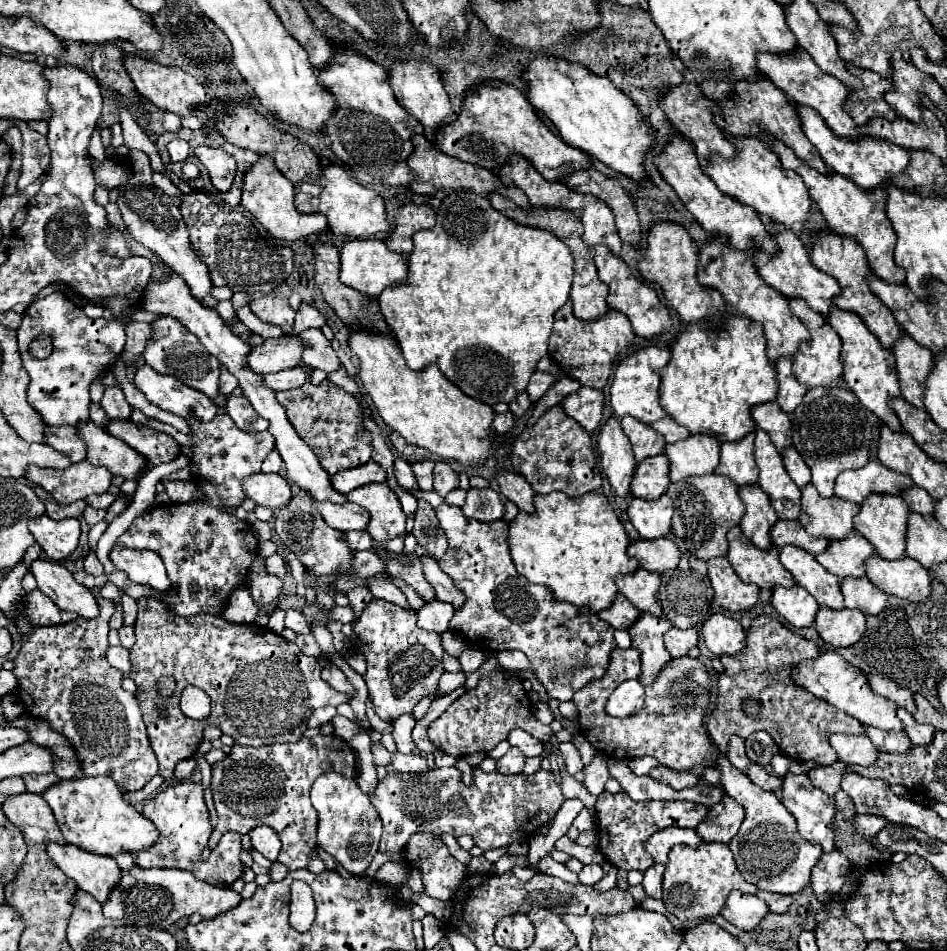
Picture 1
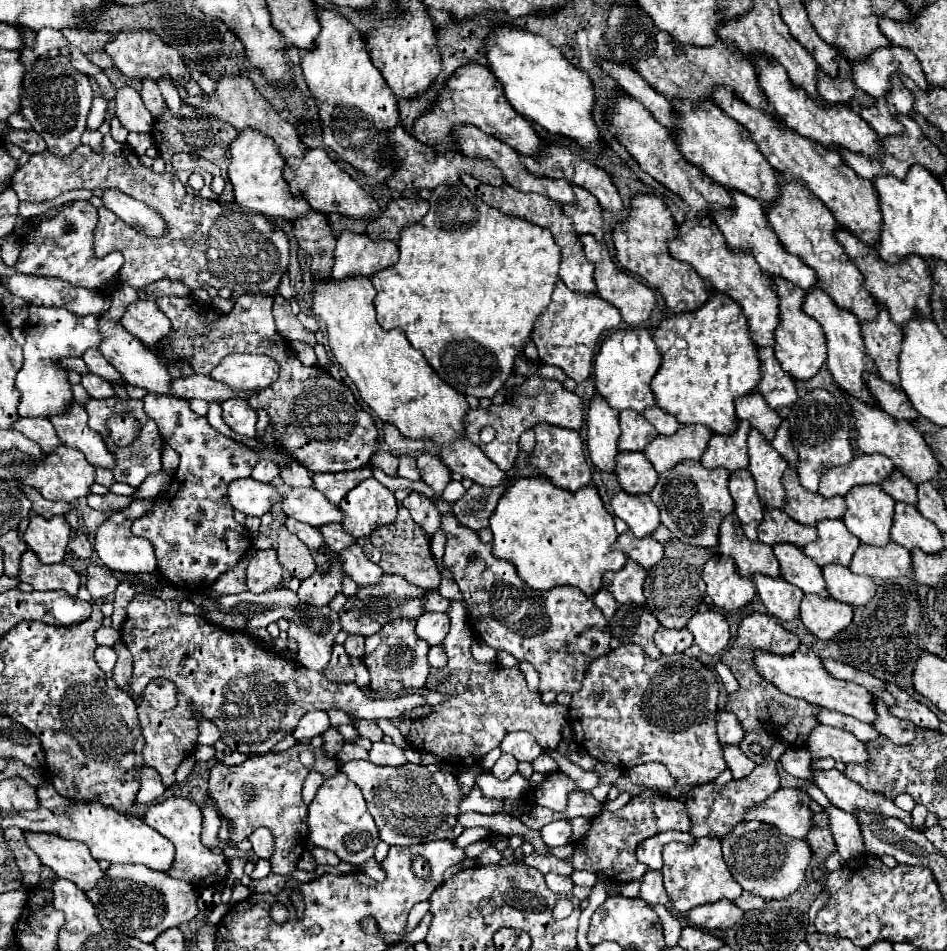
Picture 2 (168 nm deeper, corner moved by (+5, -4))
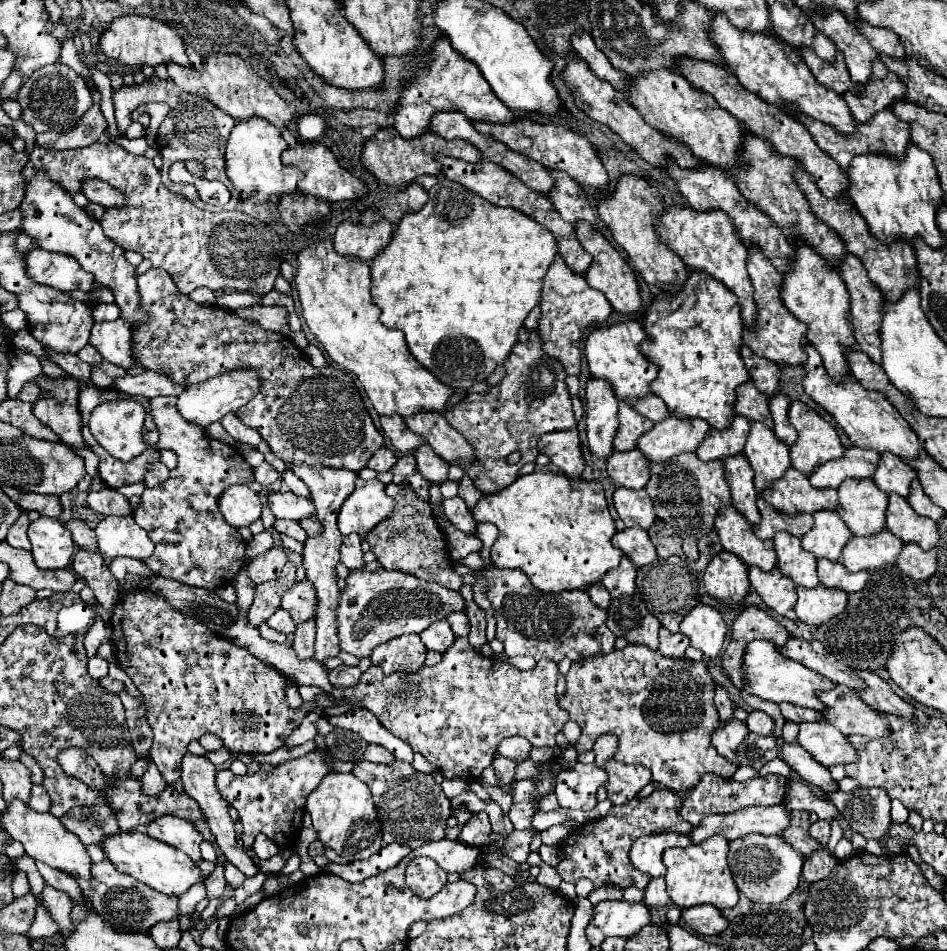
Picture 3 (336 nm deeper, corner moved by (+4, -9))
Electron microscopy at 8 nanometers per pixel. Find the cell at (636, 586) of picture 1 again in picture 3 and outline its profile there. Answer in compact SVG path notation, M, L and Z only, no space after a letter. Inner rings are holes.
M623 556L621 564L603 576L601 584L607 588L611 598L631 596L635 592L635 576L637 576L637 568L631 564L627 556Z

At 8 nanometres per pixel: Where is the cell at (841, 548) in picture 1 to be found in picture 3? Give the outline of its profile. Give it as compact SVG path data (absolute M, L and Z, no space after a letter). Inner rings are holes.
M821 510L813 514L813 528L801 538L801 542L805 550L815 554L815 558L829 558L835 562L851 536L851 530L837 512Z

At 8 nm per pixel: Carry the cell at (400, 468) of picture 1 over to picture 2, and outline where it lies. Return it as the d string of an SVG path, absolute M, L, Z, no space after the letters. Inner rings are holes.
M378 451L374 457L372 457L372 465L382 469L388 477L396 477L396 471L398 471L398 457L394 457L392 453L386 453L386 451Z

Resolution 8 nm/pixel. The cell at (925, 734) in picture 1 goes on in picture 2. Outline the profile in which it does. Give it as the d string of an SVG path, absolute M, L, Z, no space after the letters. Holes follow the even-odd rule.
M876 699L876 713L878 719L874 723L874 729L878 729L878 733L888 737L896 745L908 745L910 741L914 741L918 727L912 725L910 721L902 721L890 715L890 707L882 699Z

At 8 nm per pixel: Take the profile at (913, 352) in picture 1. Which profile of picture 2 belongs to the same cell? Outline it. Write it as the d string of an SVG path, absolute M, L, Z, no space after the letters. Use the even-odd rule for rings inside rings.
M878 305L878 307L880 307L880 313L876 321L862 325L862 337L864 337L868 355L874 359L878 367L880 377L898 387L900 385L898 353L902 347L904 333L896 323L892 323L886 307L884 305Z

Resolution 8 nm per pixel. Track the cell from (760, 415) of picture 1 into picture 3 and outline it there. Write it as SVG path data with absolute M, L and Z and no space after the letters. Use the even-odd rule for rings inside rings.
M751 380L743 382L743 386L737 388L735 414L745 416L749 422L763 422L769 416L767 396L759 394L759 390L755 390L755 386L751 386Z

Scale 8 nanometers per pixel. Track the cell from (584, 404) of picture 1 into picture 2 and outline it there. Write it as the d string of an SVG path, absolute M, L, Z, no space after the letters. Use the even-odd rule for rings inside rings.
M518 357L516 361L516 375L526 375L528 381L520 387L514 387L514 401L512 403L504 403L504 405L490 405L488 409L470 409L468 415L466 415L466 437L472 439L472 443L476 447L480 447L484 451L484 455L488 455L488 459L492 459L502 471L508 471L512 469L514 461L516 461L516 455L518 455L518 437L532 429L534 425L546 421L546 423L552 423L556 427L566 427L566 429L574 429L574 431L580 431L582 425L584 425L584 403L582 399L572 393L572 391L566 391L558 381L550 381L550 379L540 379L538 373L536 373L536 367L538 363L528 363L522 357ZM484 425L492 425L494 431L496 431L496 439L488 445L484 445L480 439L478 439L478 433Z

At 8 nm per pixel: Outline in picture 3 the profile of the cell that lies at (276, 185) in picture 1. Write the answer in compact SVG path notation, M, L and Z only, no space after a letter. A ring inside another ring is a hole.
M249 118L235 124L225 146L225 168L229 180L241 192L241 200L251 204L267 204L285 192L297 190L297 182L303 178L303 172L299 172L297 166L285 166L281 162L281 152L285 148L287 142L283 140L281 130L265 118Z

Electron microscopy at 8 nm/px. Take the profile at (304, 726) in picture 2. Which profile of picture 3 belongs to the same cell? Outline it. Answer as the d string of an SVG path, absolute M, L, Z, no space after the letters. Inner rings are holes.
M309 712L307 718L303 720L303 724L287 738L285 746L287 746L287 748L295 748L295 746L301 746L301 744L313 740L315 734L317 734L317 728L315 728L315 722L317 722L317 720L319 720L319 714L317 714L317 712Z

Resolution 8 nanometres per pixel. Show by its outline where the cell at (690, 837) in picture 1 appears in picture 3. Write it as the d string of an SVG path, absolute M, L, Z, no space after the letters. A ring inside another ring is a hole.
M667 832L667 834L653 834L643 836L631 846L631 862L637 870L649 876L665 876L665 864L661 860L663 850L669 846L691 846L691 840L683 834Z

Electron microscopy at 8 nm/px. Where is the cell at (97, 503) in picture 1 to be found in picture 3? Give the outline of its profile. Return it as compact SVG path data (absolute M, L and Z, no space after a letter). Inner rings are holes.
M103 488L99 492L89 492L87 502L95 512L99 512L103 516L107 516L107 514L127 516L127 514L131 514L129 500L113 488Z

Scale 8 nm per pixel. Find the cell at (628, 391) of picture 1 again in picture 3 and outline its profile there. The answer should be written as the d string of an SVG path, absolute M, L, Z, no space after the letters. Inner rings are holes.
M625 320L619 324L599 326L585 338L585 358L589 370L595 378L605 378L611 382L619 400L633 402L649 392L651 380L657 376L657 366L649 362L641 352L639 344L645 340L645 330L637 320Z

